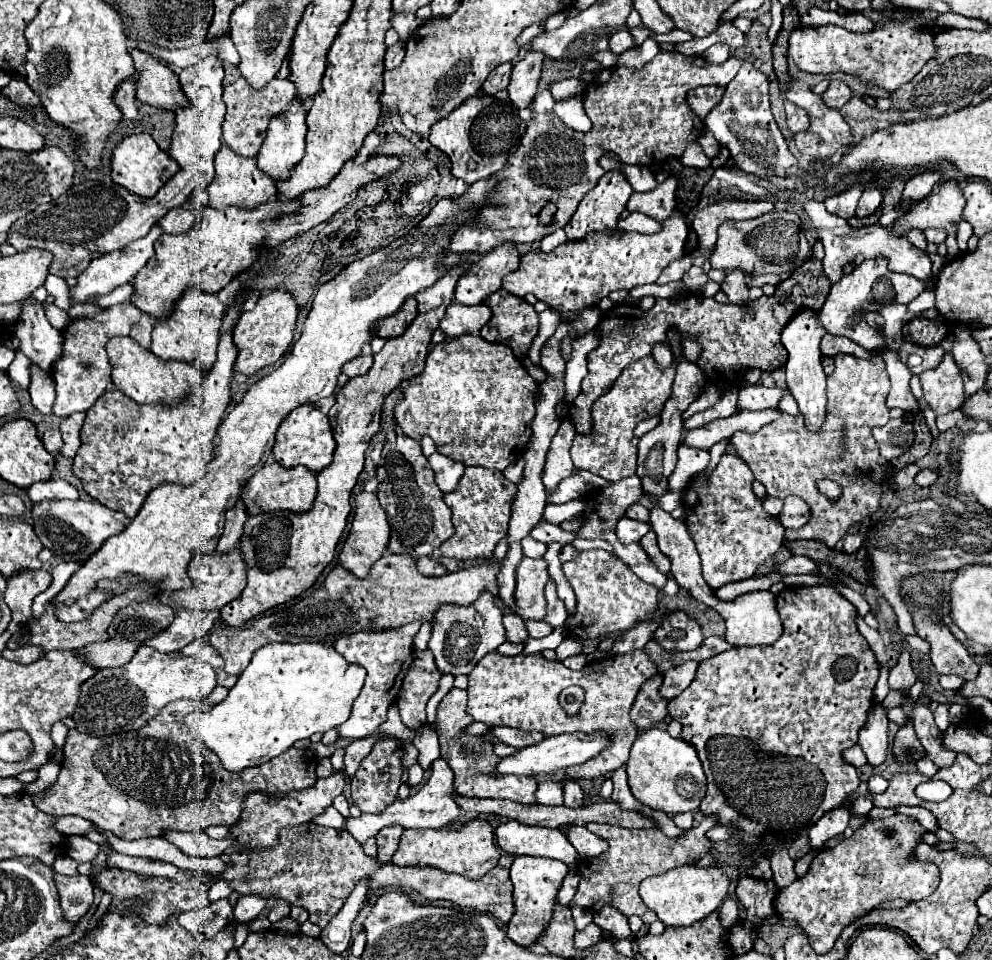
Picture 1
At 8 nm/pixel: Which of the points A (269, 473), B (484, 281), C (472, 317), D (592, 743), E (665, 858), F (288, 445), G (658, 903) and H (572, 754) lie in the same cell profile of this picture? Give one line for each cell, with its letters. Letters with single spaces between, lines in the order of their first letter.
A
B
C
D H
E
F
G

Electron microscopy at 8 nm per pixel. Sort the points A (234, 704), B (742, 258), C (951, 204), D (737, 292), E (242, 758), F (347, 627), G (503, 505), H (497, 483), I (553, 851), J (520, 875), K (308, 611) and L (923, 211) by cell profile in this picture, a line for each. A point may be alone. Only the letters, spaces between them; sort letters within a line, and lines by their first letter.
A E
B
C L
D
F K
G H
I
J

